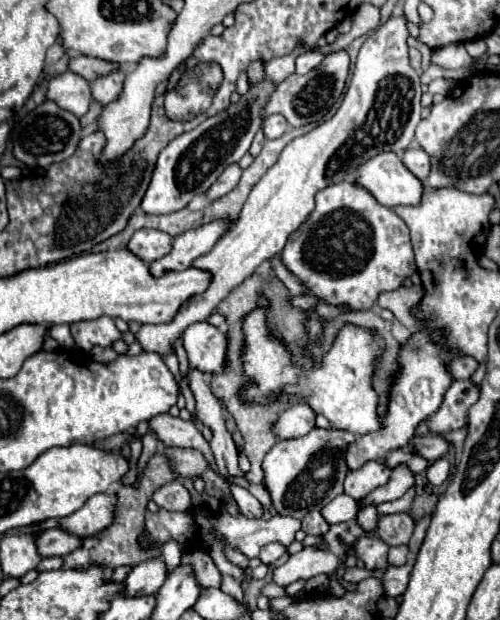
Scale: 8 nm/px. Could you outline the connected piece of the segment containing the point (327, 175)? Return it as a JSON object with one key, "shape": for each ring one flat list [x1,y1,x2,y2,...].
{"shape":[[390,17,382,27,368,35,360,47,352,81,344,95,342,105,332,119,324,121,310,133,292,139,280,153,274,167,254,185,248,201,244,203,236,225,214,245,212,251,192,263,198,269,212,271,212,287,204,295,192,297,180,307,176,319,166,325,142,325,136,333,144,351,166,355,182,331,196,323,206,321,212,309,236,285,254,273,254,269,278,255,288,237,298,231,314,211,314,195,342,179,350,179,360,165,384,151,404,151,414,141,416,125,420,123,420,75,412,69,408,59,408,27,406,17]]}

